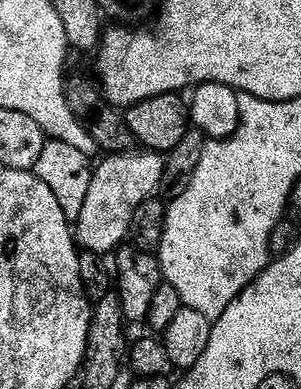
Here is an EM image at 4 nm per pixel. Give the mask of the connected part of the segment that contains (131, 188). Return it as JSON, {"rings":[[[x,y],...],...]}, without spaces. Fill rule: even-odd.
{"rings":[[[150,151],[120,153],[108,156],[94,166],[85,207],[74,222],[73,236],[80,250],[100,255],[111,255],[124,244],[132,232],[131,224],[137,207],[160,188],[163,179],[164,158]]]}

